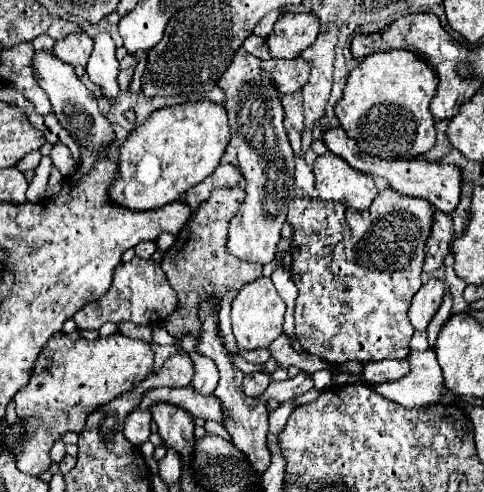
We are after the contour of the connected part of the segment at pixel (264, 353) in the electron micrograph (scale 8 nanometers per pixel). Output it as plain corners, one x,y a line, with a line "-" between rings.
260,348
260,350
254,350
254,352
240,350
240,356
242,356
244,360
248,360
250,364
264,364
264,362
270,358
270,350
268,350
268,348

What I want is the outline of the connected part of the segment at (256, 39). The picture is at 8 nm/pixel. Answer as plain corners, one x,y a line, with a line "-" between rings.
251,34
248,38
246,38
242,46
247,52
261,60
268,60
268,58
271,58
265,38

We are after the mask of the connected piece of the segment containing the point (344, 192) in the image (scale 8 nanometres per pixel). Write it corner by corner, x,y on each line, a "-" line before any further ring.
332,152
318,156
312,170
322,200
336,200
348,208
364,210
378,194
372,176
354,170
344,158

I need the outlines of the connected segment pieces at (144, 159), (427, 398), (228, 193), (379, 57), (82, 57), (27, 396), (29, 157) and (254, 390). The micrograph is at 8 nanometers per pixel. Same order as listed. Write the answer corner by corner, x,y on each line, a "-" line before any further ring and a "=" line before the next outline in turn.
200,100
160,108
142,126
134,128
120,146
120,180
114,180
110,198
130,210
156,210
168,202
182,200
188,188
214,172
228,142
230,126
224,104
=
428,348
426,352
410,352
408,364
410,372
406,376
396,382
374,384
374,390
406,408
440,402
448,390
442,382
436,352
432,348
=
216,188
208,200
204,200
198,208
198,214
182,228
176,236
174,246
164,254
160,266
178,294
178,310
166,318
166,330
178,338
190,334
198,338
202,334
202,322
198,320
198,308
206,296
214,298
218,306
220,300
230,290
242,288
246,282
262,276
262,265
242,261
226,252
226,238
228,238
228,224
232,216
238,212
238,206
244,200
244,190
238,188
=
388,50
366,56
348,76
344,86
344,96
336,104
336,116
340,126
346,130
350,138
356,140
358,148
366,154
384,158
384,160
412,160
420,154
428,152
436,144
436,126
430,114
430,100
436,94
438,78
432,66
406,50
=
76,32
76,34
70,34
70,36
62,38
62,40
58,40
52,52
62,62
76,68
76,66
88,64
92,48
94,48
94,40
86,32
=
62,332
54,334
46,348
42,348
30,382
14,396
18,417
26,420
26,438
16,454
18,469
33,476
49,470
51,446
64,432
82,432
92,410
126,394
150,374
154,374
154,352
146,340
114,334
98,340
80,338
74,342
=
34,150
34,152
30,152
30,154
26,154
18,164
16,164
16,168
20,170
20,172
24,172
24,170
34,170
36,166
38,166
38,162
40,162
40,158
42,158
42,154
38,152
38,150
=
254,372
247,374
243,380
243,390
247,396
258,398
264,394
264,390
270,384
270,376
266,372

